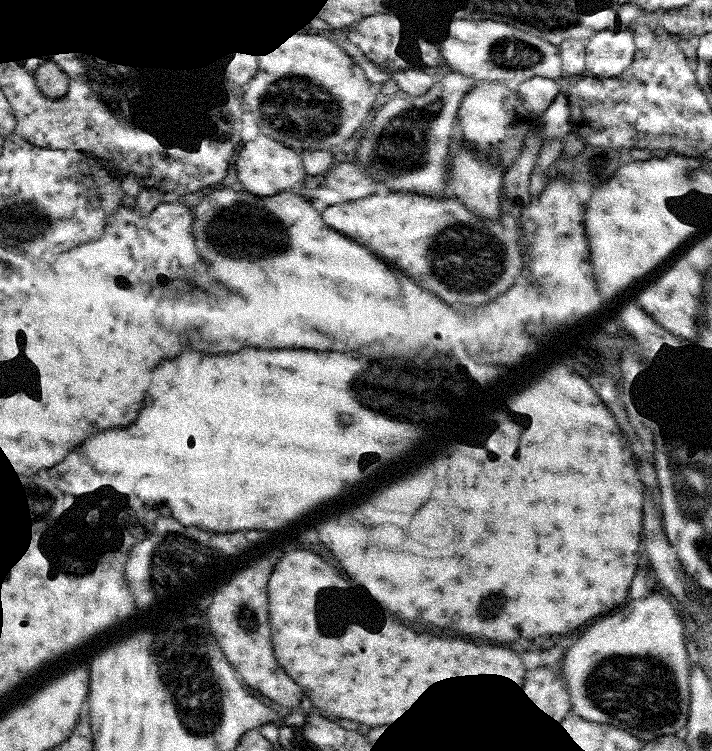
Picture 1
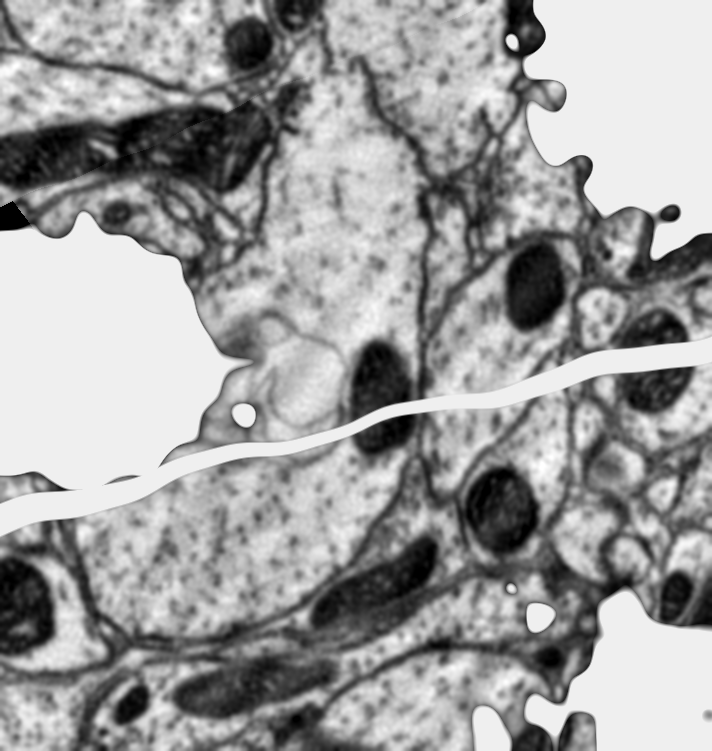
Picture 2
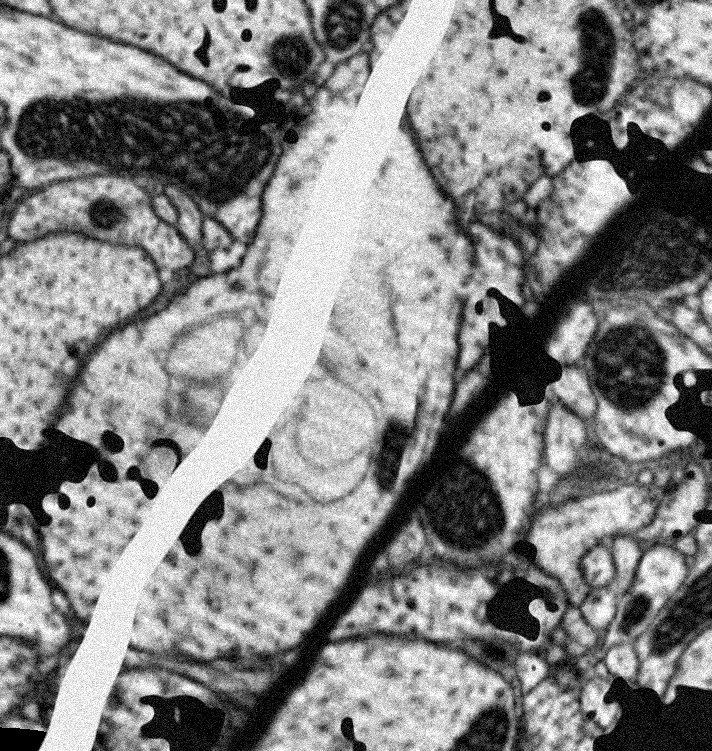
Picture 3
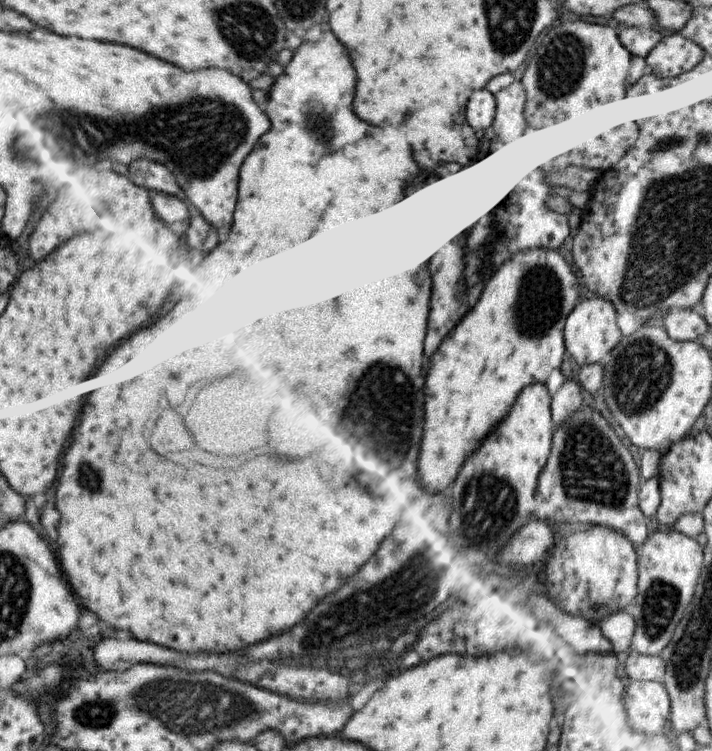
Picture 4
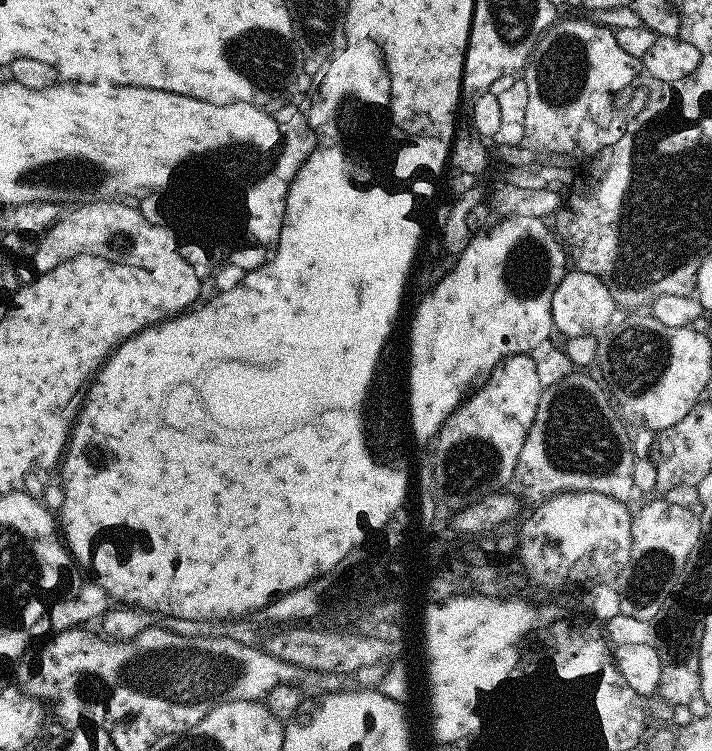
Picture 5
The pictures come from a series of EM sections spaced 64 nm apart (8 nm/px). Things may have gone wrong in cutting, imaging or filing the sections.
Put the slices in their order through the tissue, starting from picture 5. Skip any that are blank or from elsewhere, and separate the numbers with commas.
5, 4, 1, 2, 3

